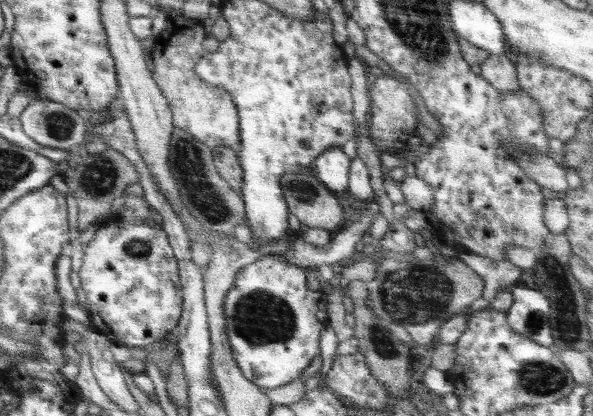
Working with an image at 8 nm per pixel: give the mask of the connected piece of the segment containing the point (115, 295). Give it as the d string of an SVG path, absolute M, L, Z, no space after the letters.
M109 218L104 226L97 229L85 249L78 275L86 301L90 305L90 327L96 333L104 335L116 344L142 347L164 339L178 326L181 314L185 311L185 291L181 286L180 265L174 256L168 233L163 231L162 226L124 223L116 218Z

